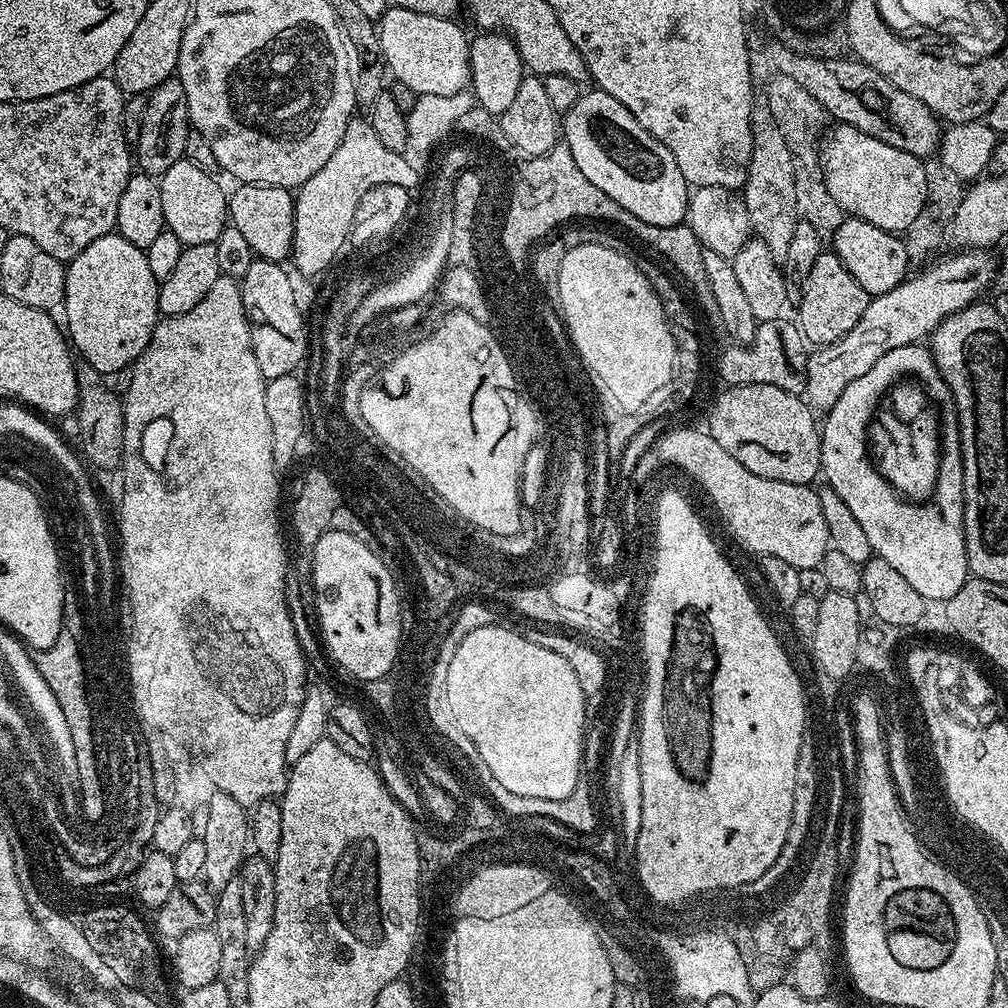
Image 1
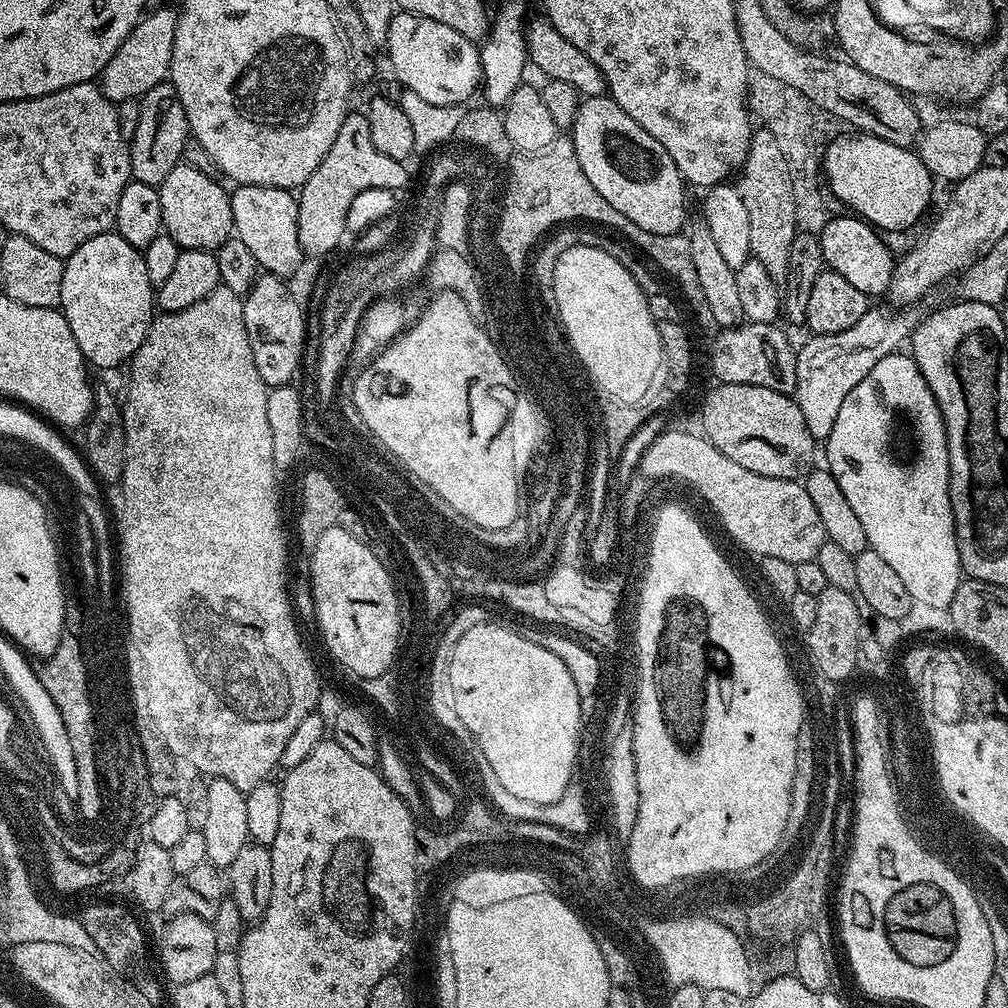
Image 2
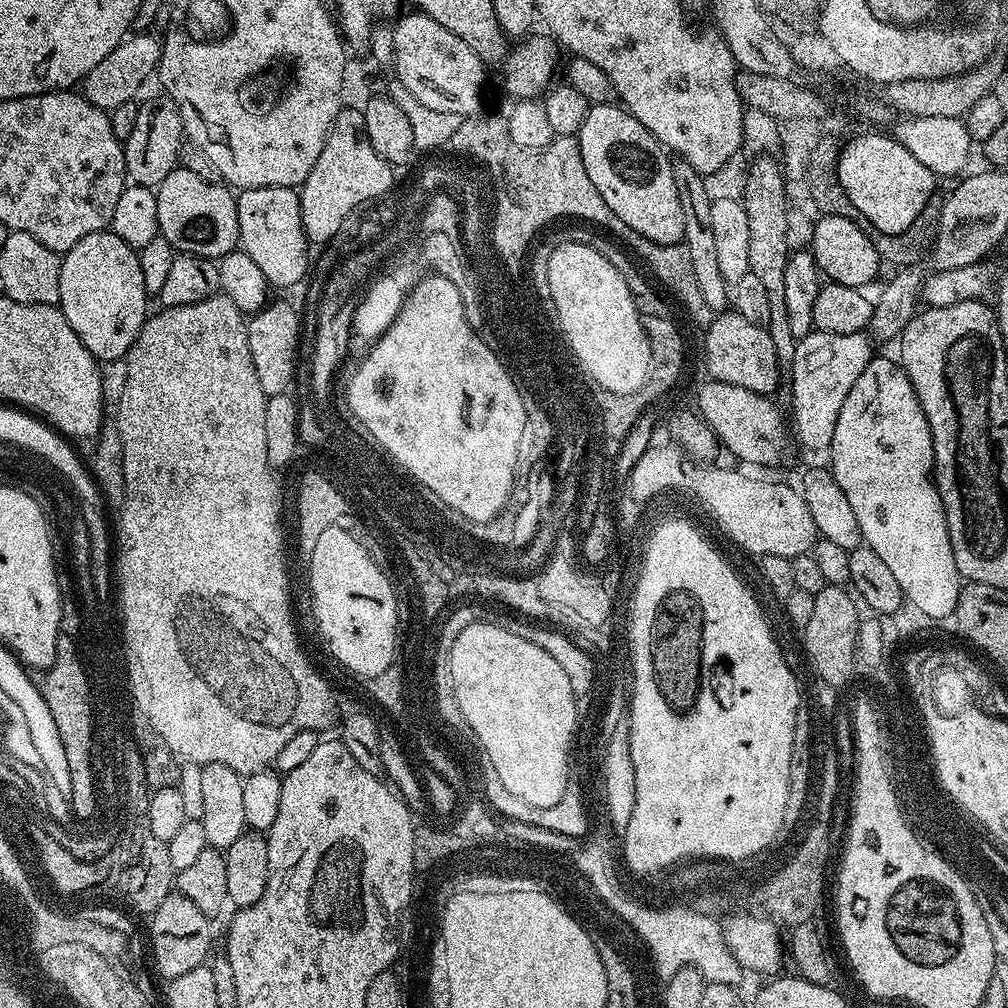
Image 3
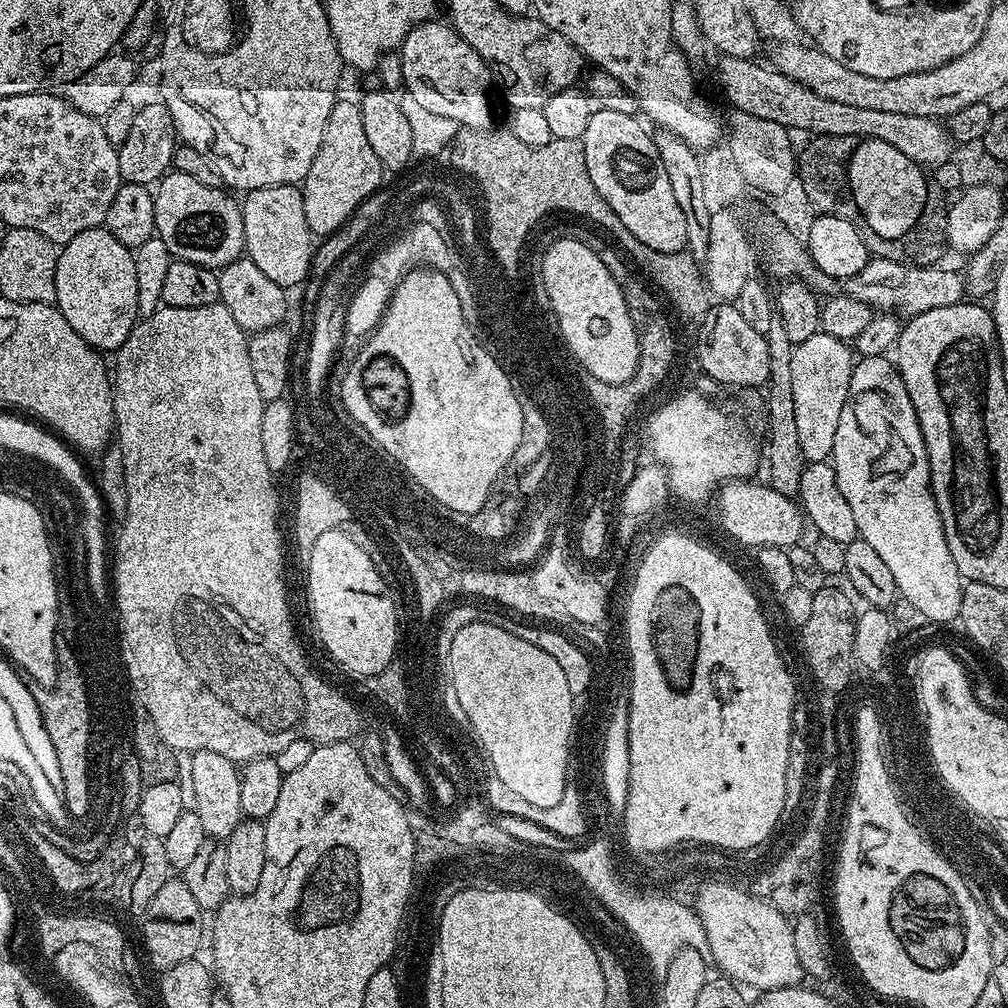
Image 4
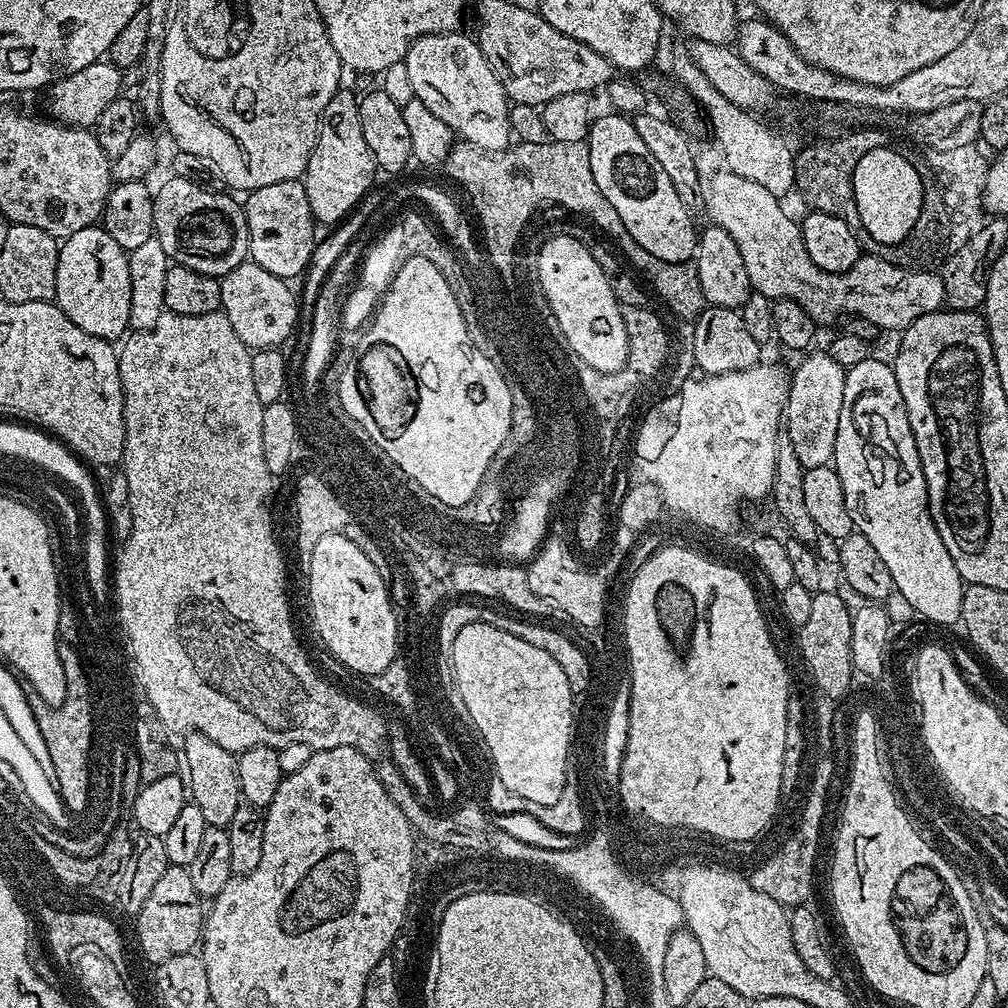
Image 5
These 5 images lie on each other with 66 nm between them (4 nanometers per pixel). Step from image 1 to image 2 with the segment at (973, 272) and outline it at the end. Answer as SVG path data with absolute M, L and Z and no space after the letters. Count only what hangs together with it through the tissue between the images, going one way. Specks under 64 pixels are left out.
M869 307L868 312L862 314L862 318L858 318L858 322L854 322L854 326L850 326L848 330L828 335L813 335L804 345L799 345L796 353L794 399L798 410L802 410L806 430L810 430L810 434L818 442L827 441L830 430L834 430L834 421L838 419L838 410L841 408L842 402L846 402L846 394L850 394L850 390L854 390L854 386L858 386L858 382L862 382L862 378L866 378L866 374L870 374L870 370L874 370L874 366L878 366L878 362L882 362L882 358L893 355L899 349L896 347L903 340L905 343L911 337L913 330L916 329L918 316L912 313L914 311L883 307Z

